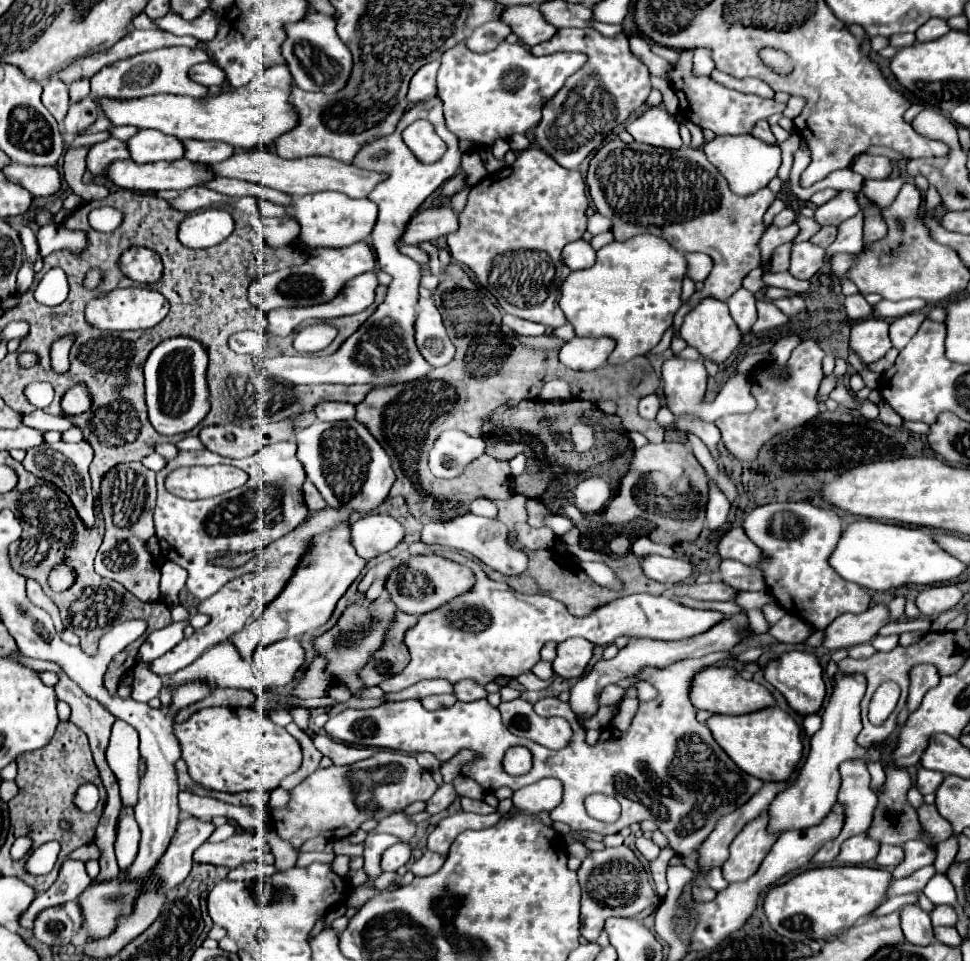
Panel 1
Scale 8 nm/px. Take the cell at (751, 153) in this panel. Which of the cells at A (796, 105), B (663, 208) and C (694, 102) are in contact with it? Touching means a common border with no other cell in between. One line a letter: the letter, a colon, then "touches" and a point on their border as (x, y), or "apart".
A: apart
B: touches (725, 177)
C: touches (732, 134)

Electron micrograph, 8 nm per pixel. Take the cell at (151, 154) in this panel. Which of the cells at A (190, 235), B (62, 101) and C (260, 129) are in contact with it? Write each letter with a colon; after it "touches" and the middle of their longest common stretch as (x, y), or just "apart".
A: apart
B: apart
C: touches (161, 132)

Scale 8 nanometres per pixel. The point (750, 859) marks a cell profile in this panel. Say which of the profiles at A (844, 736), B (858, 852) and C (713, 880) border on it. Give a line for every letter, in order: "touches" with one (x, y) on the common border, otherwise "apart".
A: touches (768, 824)
B: apart
C: touches (723, 876)

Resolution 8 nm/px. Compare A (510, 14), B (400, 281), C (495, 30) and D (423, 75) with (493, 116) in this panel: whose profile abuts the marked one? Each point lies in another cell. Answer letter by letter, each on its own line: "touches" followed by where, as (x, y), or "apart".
A: touches (523, 44)
B: touches (446, 126)
C: touches (482, 52)
D: touches (436, 77)

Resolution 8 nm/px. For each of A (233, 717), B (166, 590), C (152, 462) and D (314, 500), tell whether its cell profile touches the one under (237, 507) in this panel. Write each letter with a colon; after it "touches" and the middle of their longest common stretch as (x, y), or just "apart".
A: apart
B: touches (179, 566)
C: touches (163, 467)
D: touches (302, 497)

